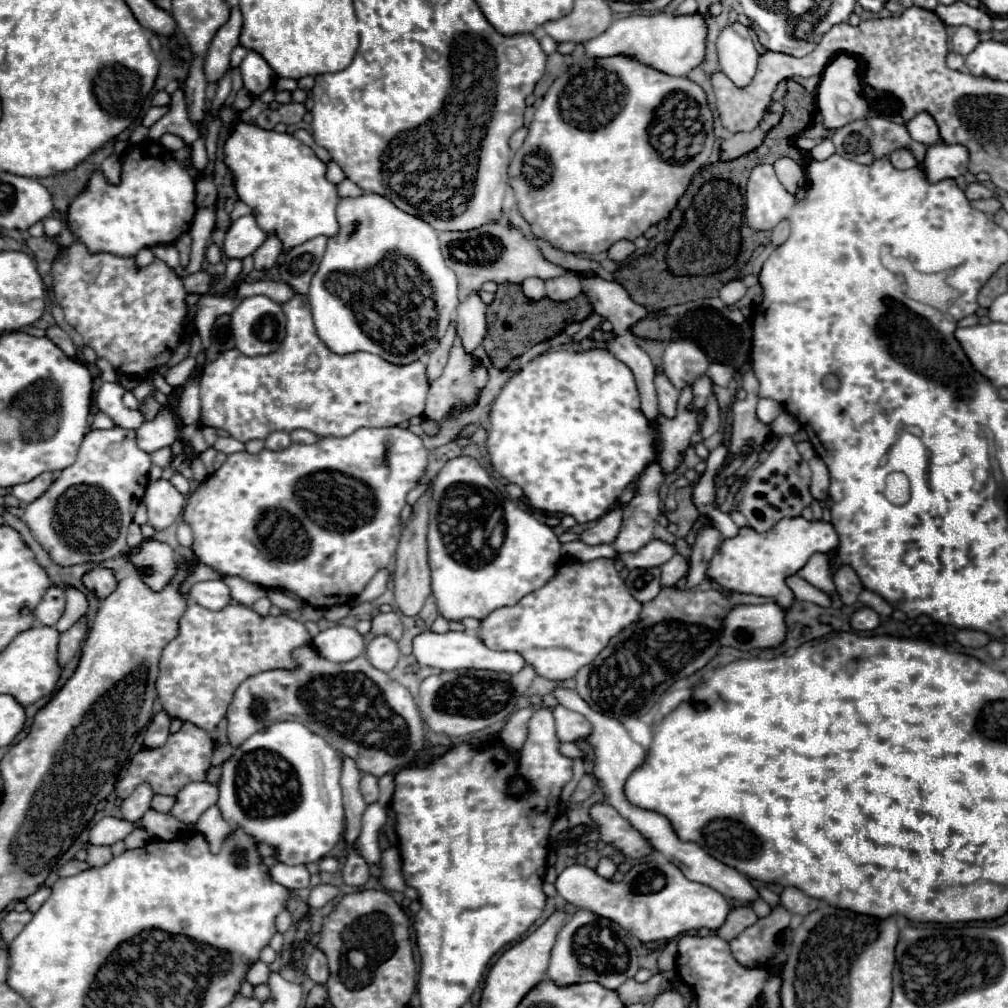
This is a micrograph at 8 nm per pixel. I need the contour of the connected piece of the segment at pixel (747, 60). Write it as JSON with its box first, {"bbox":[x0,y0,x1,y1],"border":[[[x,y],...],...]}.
{"bbox":[717,23,759,89],"border":[[[741,23],[727,25],[717,39],[717,51],[721,71],[733,81],[735,87],[745,89],[753,81],[759,61],[749,29]]]}

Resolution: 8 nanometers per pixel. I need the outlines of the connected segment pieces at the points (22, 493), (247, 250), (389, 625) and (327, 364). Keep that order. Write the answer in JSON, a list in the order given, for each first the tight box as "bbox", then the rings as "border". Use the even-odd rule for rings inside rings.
[{"bbox":[11,473,55,503],"border":[[[41,473],[35,479],[27,481],[27,483],[19,483],[15,487],[11,487],[11,493],[23,503],[31,503],[35,501],[39,495],[43,495],[43,491],[47,491],[47,487],[55,481],[55,473]]]},{"bbox":[223,215,267,259],"border":[[[243,215],[227,231],[223,243],[223,255],[227,259],[245,259],[265,241],[265,237],[267,233],[255,223],[255,217]]]},{"bbox":[371,611,403,641],"border":[[[391,611],[391,613],[377,613],[371,623],[373,623],[373,627],[371,627],[371,633],[373,633],[373,635],[387,633],[387,635],[391,635],[395,641],[401,639],[403,623],[401,623],[401,619],[399,619],[399,615],[397,615],[395,611]]]},{"bbox":[199,295,429,443],"border":[[[297,295],[283,303],[283,311],[287,315],[287,335],[279,351],[271,355],[245,357],[241,351],[229,349],[205,365],[199,381],[203,425],[225,429],[235,439],[247,443],[251,439],[267,439],[273,431],[291,433],[295,429],[309,429],[321,437],[345,437],[359,427],[391,427],[407,421],[413,415],[423,415],[429,383],[425,379],[425,363],[421,359],[407,365],[395,365],[379,355],[363,351],[337,355],[319,339],[313,325],[309,299],[305,295]],[[309,355],[317,367],[311,367]]]}]

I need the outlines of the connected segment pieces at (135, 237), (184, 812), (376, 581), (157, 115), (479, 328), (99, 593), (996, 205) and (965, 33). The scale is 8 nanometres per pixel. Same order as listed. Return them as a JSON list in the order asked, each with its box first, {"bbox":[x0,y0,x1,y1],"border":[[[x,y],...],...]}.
[{"bbox":[67,141,197,257],"border":[[[143,141],[139,145],[131,145],[129,151],[121,153],[119,161],[121,161],[121,177],[117,185],[109,183],[101,169],[93,171],[85,189],[67,209],[69,231],[87,247],[89,253],[109,253],[117,257],[135,257],[141,249],[147,247],[173,245],[193,225],[193,217],[197,211],[195,179],[173,157],[173,153],[157,141]]]},{"bbox":[171,781,217,825],"border":[[[201,781],[189,783],[175,795],[175,805],[171,807],[171,815],[175,815],[181,823],[191,825],[197,823],[201,813],[205,813],[211,805],[217,803],[217,785]]]},{"bbox":[367,569,389,601],"border":[[[387,569],[379,571],[379,573],[371,579],[371,583],[367,585],[367,601],[377,599],[377,597],[387,589],[387,579],[389,579],[389,571],[387,571]]]},{"bbox":[143,105,171,127],"border":[[[165,105],[165,107],[151,107],[151,109],[145,113],[145,117],[143,117],[143,125],[145,125],[145,127],[151,127],[157,119],[161,119],[161,117],[169,111],[169,107],[171,107],[171,105]]]},{"bbox":[455,295,487,355],"border":[[[475,295],[467,297],[465,303],[457,307],[455,323],[457,323],[457,335],[461,337],[463,349],[471,355],[485,337],[485,309],[487,305]]]},{"bbox":[81,567,119,601],"border":[[[95,567],[95,569],[87,571],[81,581],[99,601],[103,601],[107,595],[111,595],[119,583],[113,569],[107,569],[107,567]]]},{"bbox":[973,199,1001,215],"border":[[[983,199],[983,201],[973,201],[973,207],[987,215],[993,215],[997,213],[997,209],[1001,209],[1001,203],[997,199]]]},{"bbox":[951,25,979,55],"border":[[[961,25],[955,29],[953,37],[951,37],[951,47],[955,53],[959,55],[967,55],[971,53],[979,43],[979,37],[977,37],[977,31],[967,27],[967,25]]]}]

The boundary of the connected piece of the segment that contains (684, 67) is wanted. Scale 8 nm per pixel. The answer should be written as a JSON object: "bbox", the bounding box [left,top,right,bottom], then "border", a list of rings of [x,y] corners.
{"bbox":[585,11,707,75],"border":[[[699,11],[691,15],[629,15],[611,23],[611,27],[585,43],[585,53],[591,57],[599,55],[633,55],[641,63],[653,65],[667,75],[689,75],[697,65],[703,63],[707,47],[707,17]]]}

